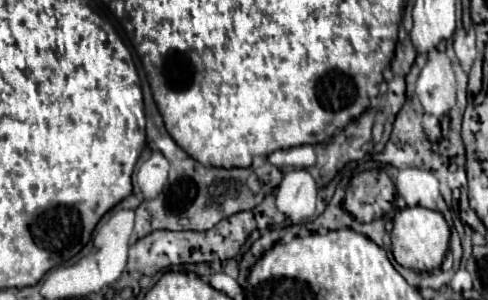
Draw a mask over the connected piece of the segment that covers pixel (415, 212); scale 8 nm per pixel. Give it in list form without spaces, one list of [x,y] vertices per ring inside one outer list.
[[[406,207],[406,209],[396,211],[392,222],[390,250],[394,259],[402,267],[408,267],[408,269],[414,269],[414,271],[432,271],[432,269],[438,269],[442,265],[444,255],[448,251],[450,227],[438,211],[424,209],[424,207]]]

